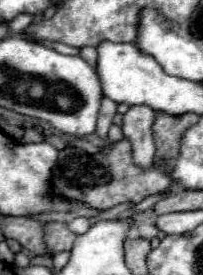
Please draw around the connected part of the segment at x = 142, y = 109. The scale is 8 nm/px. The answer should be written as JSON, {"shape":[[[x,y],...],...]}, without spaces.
{"shape":[[[133,105],[123,115],[123,135],[131,139],[135,163],[143,165],[143,169],[147,169],[155,157],[155,143],[151,135],[155,115],[157,111],[147,105]]]}

